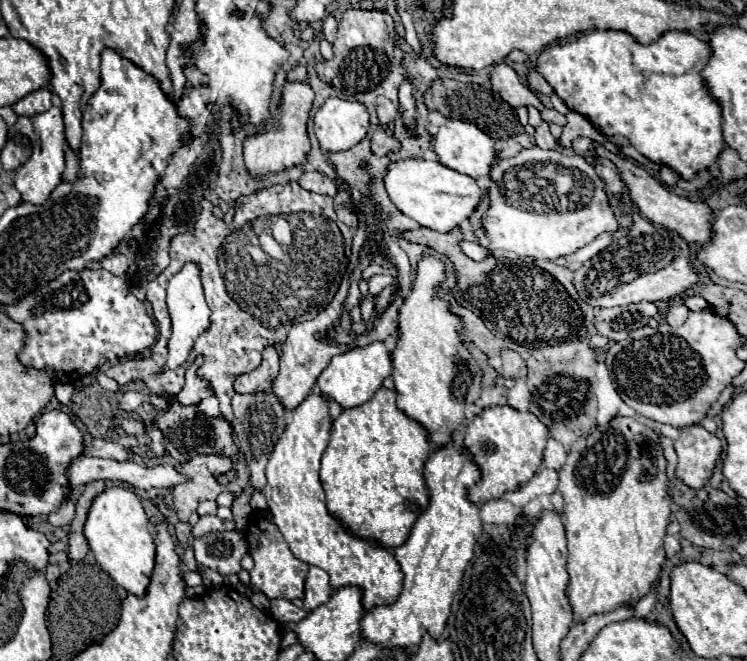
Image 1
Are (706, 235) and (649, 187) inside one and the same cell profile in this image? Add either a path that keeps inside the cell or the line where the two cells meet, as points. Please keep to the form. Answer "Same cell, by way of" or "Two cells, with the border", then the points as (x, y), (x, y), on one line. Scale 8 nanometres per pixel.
Same cell, by way of (705, 232)

